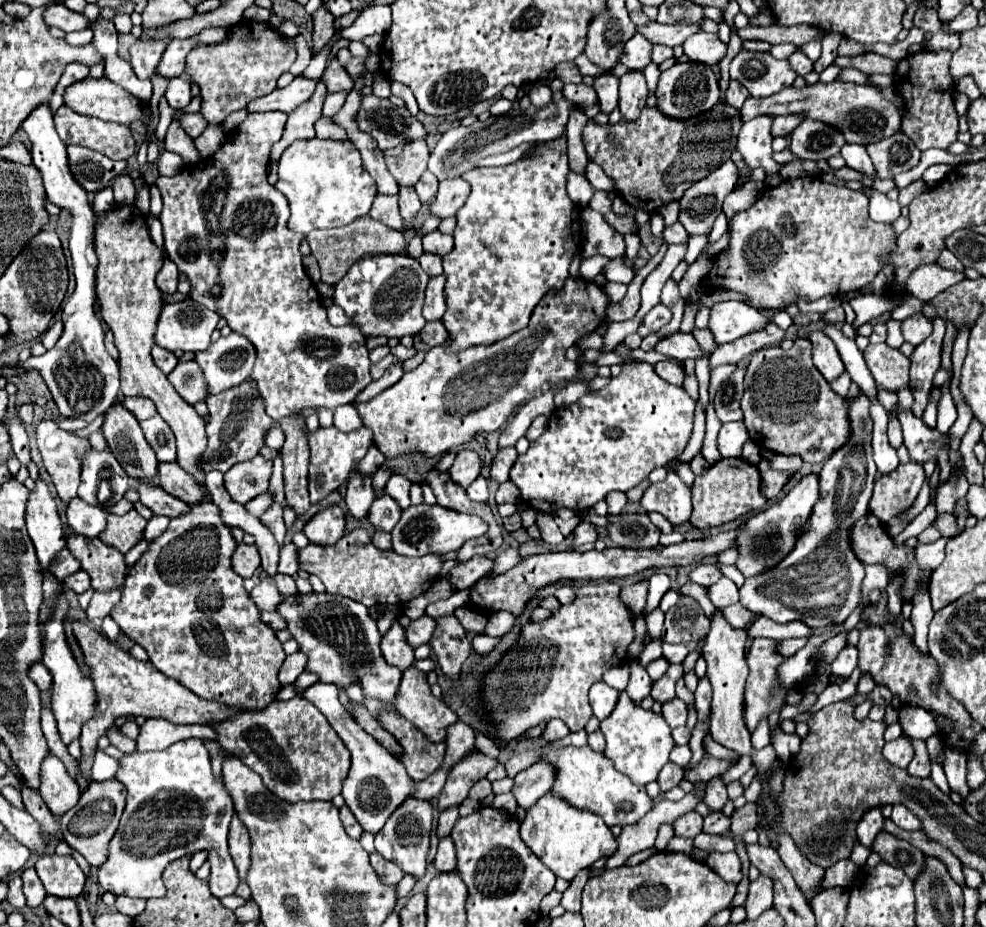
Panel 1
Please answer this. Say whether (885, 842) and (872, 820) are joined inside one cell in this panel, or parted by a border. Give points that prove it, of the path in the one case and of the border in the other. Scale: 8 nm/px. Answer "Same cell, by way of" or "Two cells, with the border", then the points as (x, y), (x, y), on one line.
Two cells, with the border (871, 848), (873, 841), (877, 836), (877, 833), (880, 833), (884, 830)

